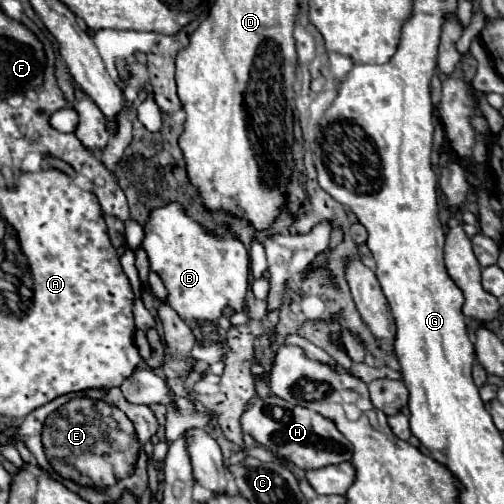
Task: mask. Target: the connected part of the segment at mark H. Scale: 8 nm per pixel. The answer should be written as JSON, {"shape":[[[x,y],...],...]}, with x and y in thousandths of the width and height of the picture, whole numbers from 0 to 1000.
{"shape":[[[548,784],[540,788],[528,788],[528,792],[504,792],[492,812],[480,819],[480,851],[492,855],[516,883],[524,883],[528,891],[544,895],[552,907],[583,919],[587,927],[595,931],[639,931],[639,927],[651,927],[651,923],[671,923],[679,915],[698,915],[698,879],[667,851],[663,835],[607,812],[607,808],[591,808],[591,804],[579,804],[579,800],[567,800],[563,792],[552,792]]]}

